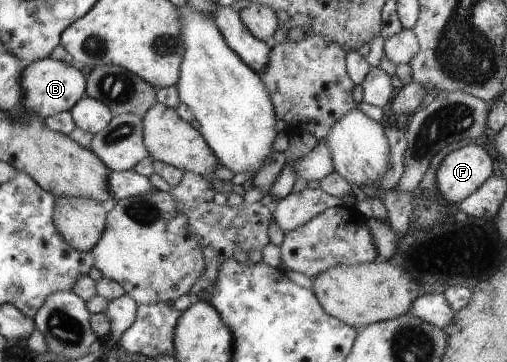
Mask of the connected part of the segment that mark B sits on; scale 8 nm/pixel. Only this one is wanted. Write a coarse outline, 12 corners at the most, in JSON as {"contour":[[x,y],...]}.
{"contour":[[46,57],[21,76],[25,107],[45,119],[85,97],[76,65]]}

